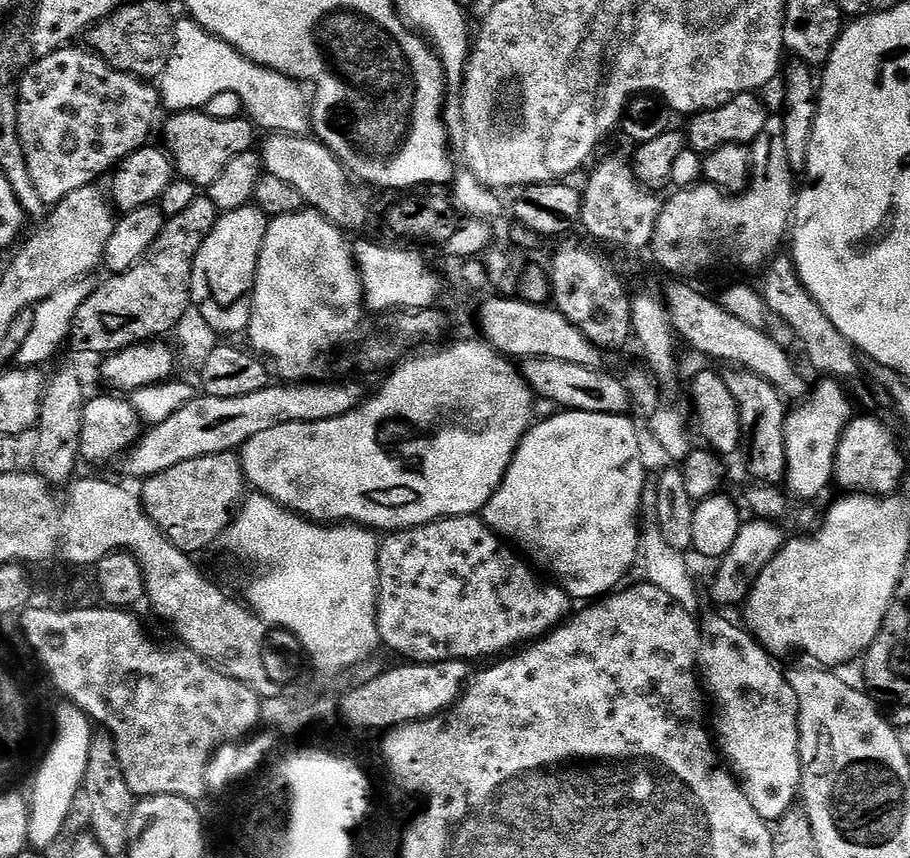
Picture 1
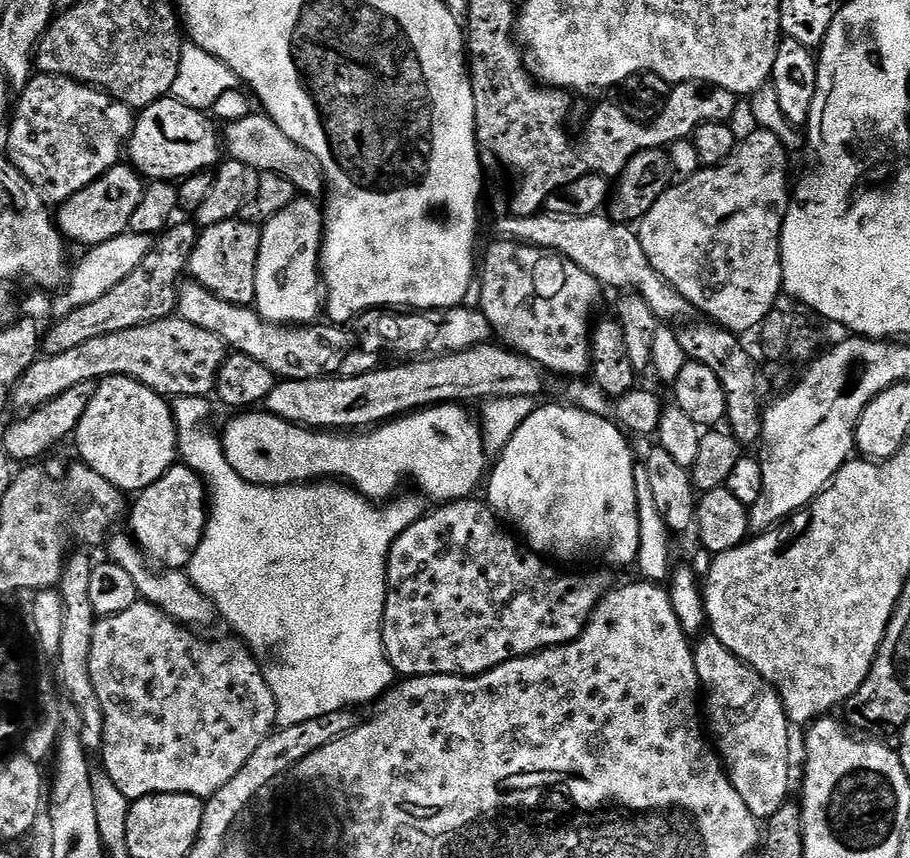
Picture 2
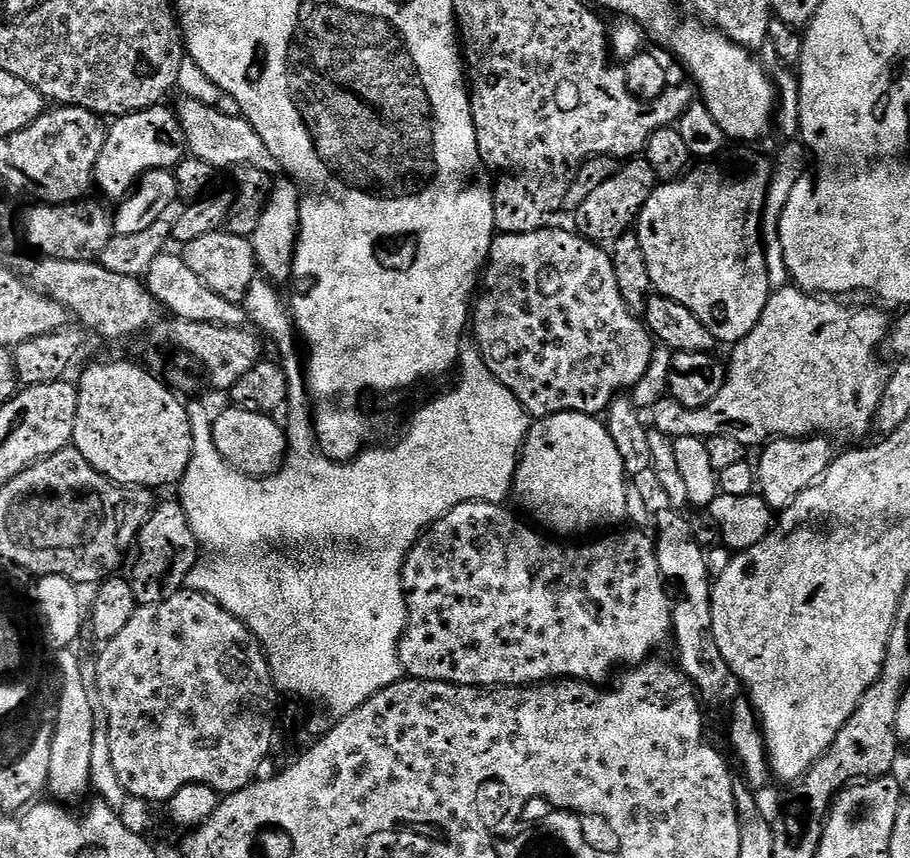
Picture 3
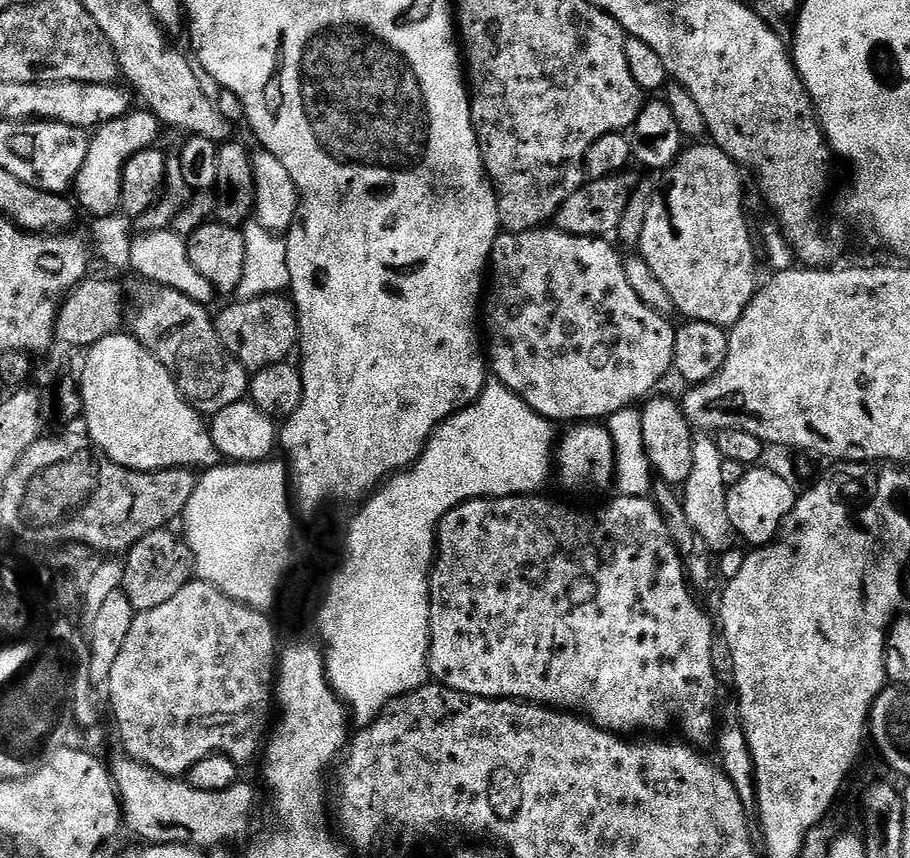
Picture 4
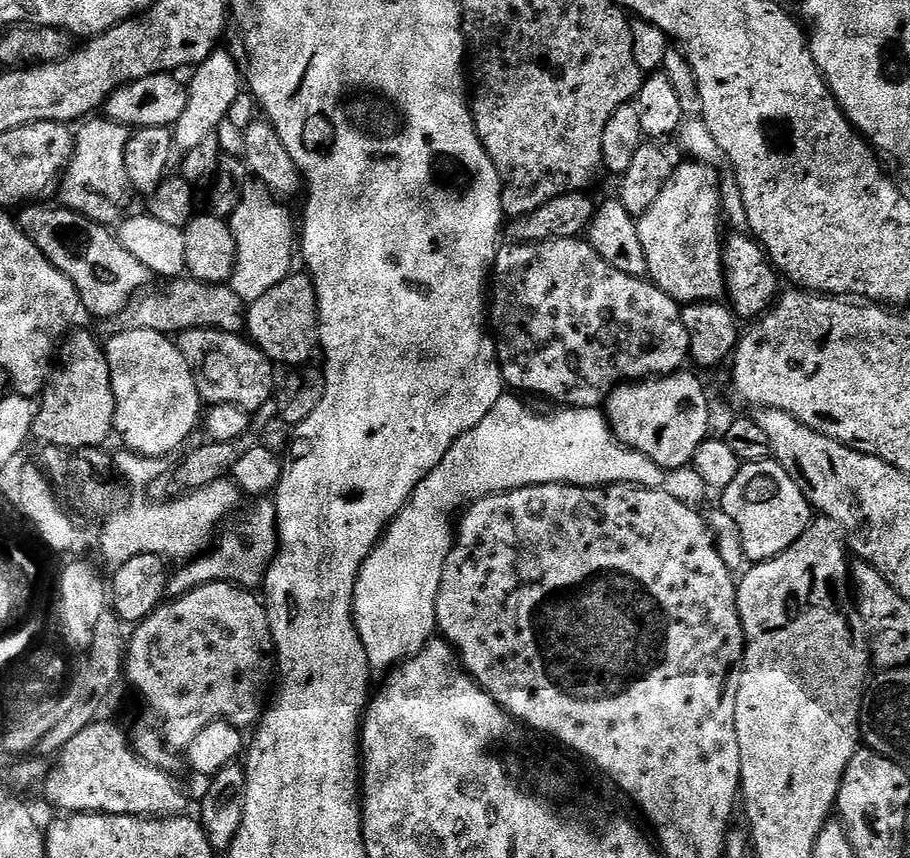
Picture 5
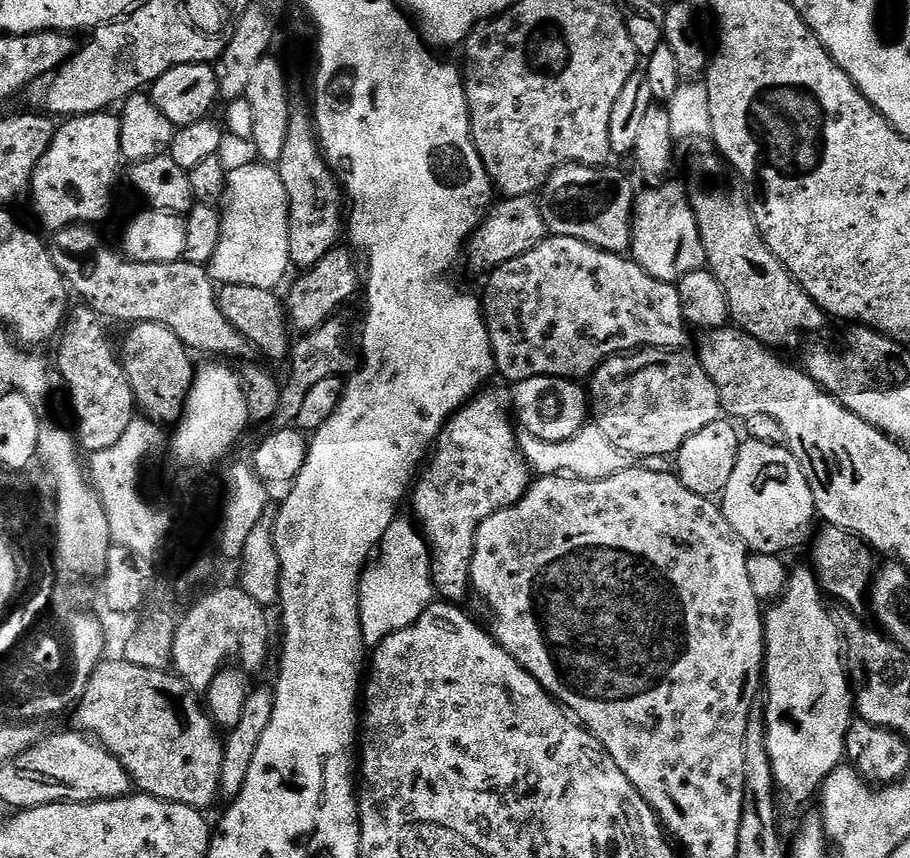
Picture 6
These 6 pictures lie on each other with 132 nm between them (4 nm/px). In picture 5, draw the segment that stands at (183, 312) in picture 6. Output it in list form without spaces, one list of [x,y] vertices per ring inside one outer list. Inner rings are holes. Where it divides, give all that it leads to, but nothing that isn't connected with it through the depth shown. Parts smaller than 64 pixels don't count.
[[[32,202],[21,207],[18,223],[22,234],[26,234],[26,238],[30,238],[30,242],[34,242],[38,250],[42,250],[45,258],[58,270],[62,270],[66,278],[70,278],[70,282],[74,282],[76,293],[80,296],[80,303],[85,313],[88,311],[90,315],[100,316],[99,318],[118,315],[135,296],[151,285],[148,283],[153,283],[152,272],[146,264],[138,262],[138,258],[134,258],[130,250],[126,250],[124,241],[109,225],[100,224],[89,216],[83,216],[81,212],[72,212],[63,206],[55,207],[43,208],[40,202]]]

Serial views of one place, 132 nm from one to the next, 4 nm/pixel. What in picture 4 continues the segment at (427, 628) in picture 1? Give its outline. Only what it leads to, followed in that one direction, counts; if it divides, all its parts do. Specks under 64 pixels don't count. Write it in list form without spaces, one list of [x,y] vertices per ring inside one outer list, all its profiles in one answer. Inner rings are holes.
[[[529,494],[527,496],[497,496],[495,498],[485,498],[482,500],[468,500],[460,504],[450,514],[442,518],[436,534],[436,559],[432,562],[432,578],[430,581],[430,591],[428,601],[430,602],[430,646],[428,647],[428,670],[431,679],[437,684],[443,684],[445,688],[453,688],[459,692],[465,692],[471,696],[481,696],[491,700],[519,700],[530,704],[543,704],[549,708],[571,712],[582,716],[586,720],[605,728],[608,732],[617,734],[660,734],[663,728],[668,728],[677,720],[683,739],[693,746],[705,746],[717,739],[718,736],[718,712],[716,707],[720,704],[720,680],[716,677],[716,668],[712,665],[712,647],[718,644],[718,628],[706,613],[700,609],[698,601],[692,597],[693,589],[686,579],[685,563],[682,559],[681,549],[676,543],[667,521],[656,507],[652,498],[643,496],[621,496],[613,495],[613,500],[609,504],[604,504],[601,508],[571,508],[568,504],[559,504],[556,500],[547,500],[544,494]]]

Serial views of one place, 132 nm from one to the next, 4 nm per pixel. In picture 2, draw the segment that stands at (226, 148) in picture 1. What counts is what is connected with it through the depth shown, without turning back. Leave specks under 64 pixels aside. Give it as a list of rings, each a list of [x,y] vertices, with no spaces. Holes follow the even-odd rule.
[[[169,94],[135,117],[132,136],[126,145],[127,159],[149,181],[187,181],[189,176],[215,169],[221,163],[222,136],[216,133],[216,126],[217,121],[207,111],[186,106]]]

